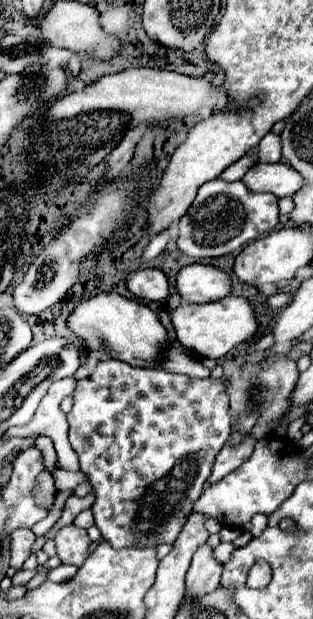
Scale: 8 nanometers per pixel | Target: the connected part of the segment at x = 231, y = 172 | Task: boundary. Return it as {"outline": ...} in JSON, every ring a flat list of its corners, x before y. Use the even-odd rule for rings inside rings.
{"outline":[[245,155,241,157,239,161,235,161,233,165,229,165,223,173,221,173,221,179,223,181,239,181,243,179,243,175,247,173,247,169,253,165,253,157,251,155]]}

